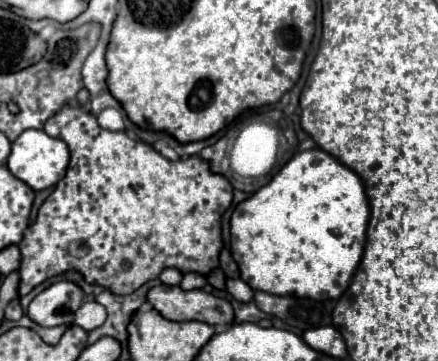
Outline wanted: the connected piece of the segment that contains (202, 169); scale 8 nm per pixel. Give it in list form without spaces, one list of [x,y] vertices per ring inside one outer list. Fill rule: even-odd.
[[[66,103],[56,115],[52,115],[46,121],[44,131],[50,137],[58,137],[58,139],[62,139],[68,145],[68,149],[70,149],[70,165],[68,165],[66,177],[62,181],[58,181],[56,189],[42,203],[42,207],[38,209],[36,223],[26,229],[24,239],[18,245],[20,253],[22,253],[22,263],[20,263],[20,269],[18,269],[18,273],[20,273],[20,295],[30,293],[32,287],[40,285],[48,277],[54,277],[54,275],[60,275],[60,273],[68,271],[68,269],[80,271],[88,283],[98,283],[98,285],[102,285],[102,287],[106,287],[110,291],[116,291],[118,295],[128,295],[128,293],[136,291],[138,287],[142,287],[146,281],[156,279],[162,273],[162,269],[166,269],[166,267],[176,267],[182,273],[190,273],[190,271],[198,273],[200,271],[202,275],[208,275],[212,269],[218,267],[218,253],[222,249],[220,217],[222,217],[222,213],[232,203],[232,185],[230,185],[230,181],[224,175],[212,173],[208,161],[204,161],[200,155],[192,155],[188,159],[178,159],[178,161],[168,161],[152,145],[142,143],[142,141],[134,141],[124,131],[106,131],[106,129],[102,129],[98,125],[98,121],[96,121],[96,115],[84,111],[82,107],[74,107],[72,103]]]

